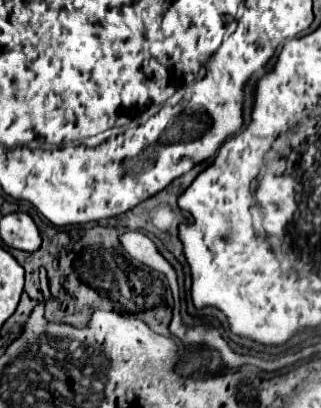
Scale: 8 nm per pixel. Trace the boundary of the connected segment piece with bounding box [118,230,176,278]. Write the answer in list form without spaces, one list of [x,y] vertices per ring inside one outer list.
[[[128,230],[128,232],[120,234],[118,240],[120,240],[120,246],[124,248],[124,252],[130,254],[134,260],[144,262],[146,266],[162,272],[166,278],[176,278],[174,268],[160,256],[154,242],[146,234],[136,232],[136,230]]]

